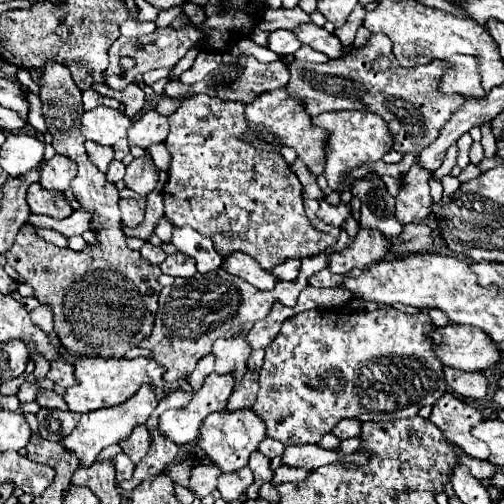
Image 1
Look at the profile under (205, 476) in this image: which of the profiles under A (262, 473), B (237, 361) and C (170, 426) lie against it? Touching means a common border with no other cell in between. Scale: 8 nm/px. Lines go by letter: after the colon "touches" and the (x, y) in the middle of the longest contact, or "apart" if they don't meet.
A: apart
B: apart
C: apart

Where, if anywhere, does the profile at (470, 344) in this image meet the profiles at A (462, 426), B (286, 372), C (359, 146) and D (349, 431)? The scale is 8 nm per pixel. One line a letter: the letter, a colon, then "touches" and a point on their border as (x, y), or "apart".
A: apart
B: touches (433, 348)
C: apart
D: apart

